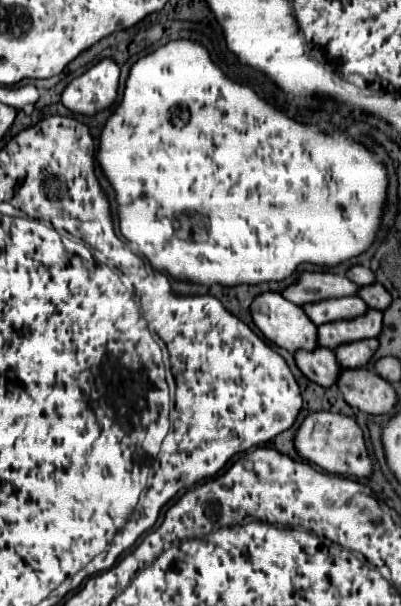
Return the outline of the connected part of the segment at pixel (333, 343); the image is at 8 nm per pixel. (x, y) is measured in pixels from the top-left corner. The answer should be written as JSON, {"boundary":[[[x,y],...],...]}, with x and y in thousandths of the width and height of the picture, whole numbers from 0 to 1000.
{"boundary":[[[920,510],[915,520],[875,530],[835,530],[796,536],[796,569],[835,579],[845,566],[880,566],[895,559],[940,556],[955,536],[955,520],[940,510]]]}

